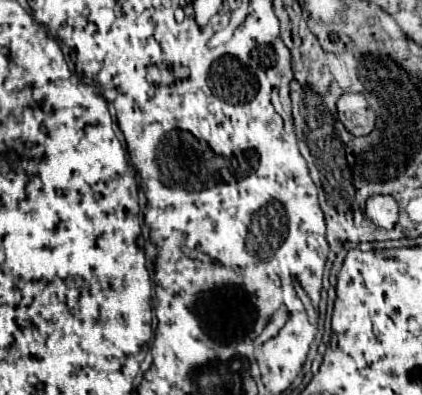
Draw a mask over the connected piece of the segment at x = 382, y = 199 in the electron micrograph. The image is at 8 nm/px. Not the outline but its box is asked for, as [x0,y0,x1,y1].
[366,196,398,230]

